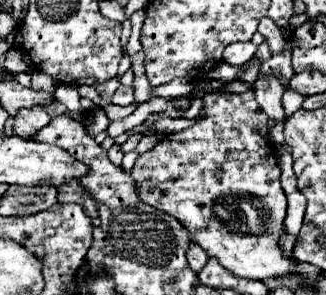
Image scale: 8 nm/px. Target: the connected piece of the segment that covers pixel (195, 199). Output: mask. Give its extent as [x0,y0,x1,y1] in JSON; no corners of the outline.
[131,89,295,279]

